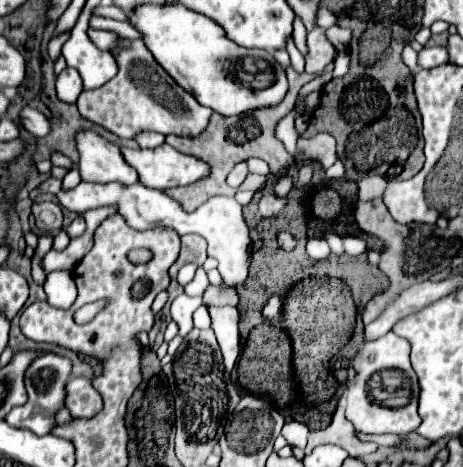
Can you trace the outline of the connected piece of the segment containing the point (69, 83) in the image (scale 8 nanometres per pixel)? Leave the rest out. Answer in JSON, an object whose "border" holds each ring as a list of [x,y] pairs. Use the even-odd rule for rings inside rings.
{"border":[[[65,68],[59,78],[57,78],[57,98],[67,102],[67,104],[75,104],[79,94],[83,92],[83,84],[81,84],[81,76],[75,68]]]}

